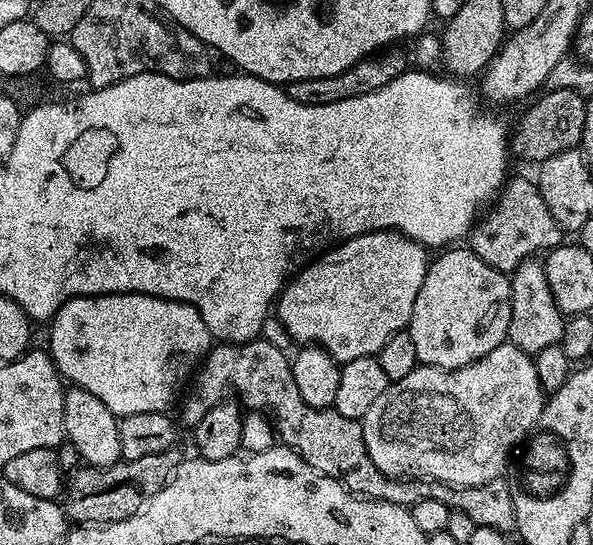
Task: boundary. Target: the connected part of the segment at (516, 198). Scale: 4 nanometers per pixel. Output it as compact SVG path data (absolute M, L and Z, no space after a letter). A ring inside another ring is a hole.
M518 175L507 178L498 193L496 202L479 218L470 229L469 250L475 251L492 269L503 273L512 273L525 259L541 256L564 242L559 216L554 215L544 205L540 189L533 178L525 179Z

